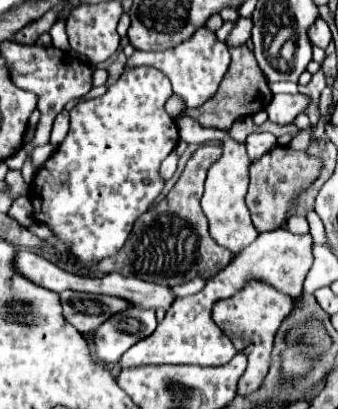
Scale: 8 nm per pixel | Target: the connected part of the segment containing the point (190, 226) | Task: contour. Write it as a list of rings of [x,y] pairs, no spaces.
[[[220,145],[198,147],[188,159],[186,169],[182,171],[174,189],[134,223],[134,229],[126,245],[120,249],[120,253],[116,257],[102,259],[96,265],[96,269],[100,273],[122,271],[124,275],[132,275],[142,281],[166,287],[176,287],[176,279],[182,281],[190,281],[194,277],[210,279],[214,273],[220,273],[228,265],[232,253],[218,247],[218,243],[210,237],[208,221],[200,209],[206,173],[210,165],[218,161],[218,157],[222,157]]]

